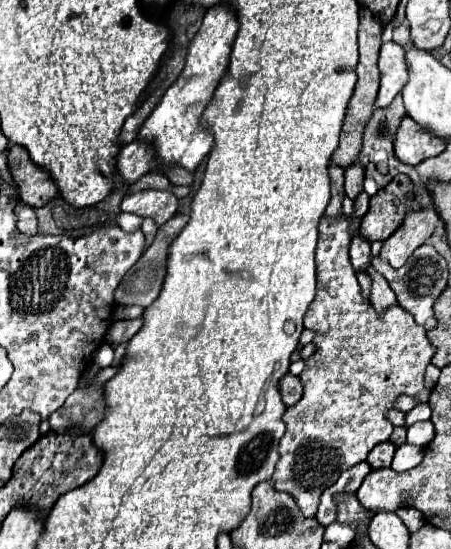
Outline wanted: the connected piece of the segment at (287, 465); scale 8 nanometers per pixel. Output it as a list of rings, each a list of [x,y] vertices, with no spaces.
[[[323,218],[319,222],[319,244],[315,252],[317,296],[305,314],[305,328],[315,332],[313,344],[317,346],[317,352],[307,360],[307,368],[299,376],[305,386],[303,398],[295,406],[289,406],[283,414],[287,430],[279,444],[281,458],[273,474],[275,490],[291,494],[305,518],[315,518],[321,494],[337,482],[341,472],[365,460],[375,444],[389,440],[393,424],[385,418],[385,414],[393,408],[399,394],[409,394],[423,404],[431,394],[423,384],[423,374],[435,354],[435,348],[427,340],[423,326],[417,326],[413,316],[401,310],[401,306],[393,306],[379,316],[373,306],[361,298],[361,288],[349,260],[349,242],[351,238],[345,230],[345,218],[339,218],[337,222]]]

